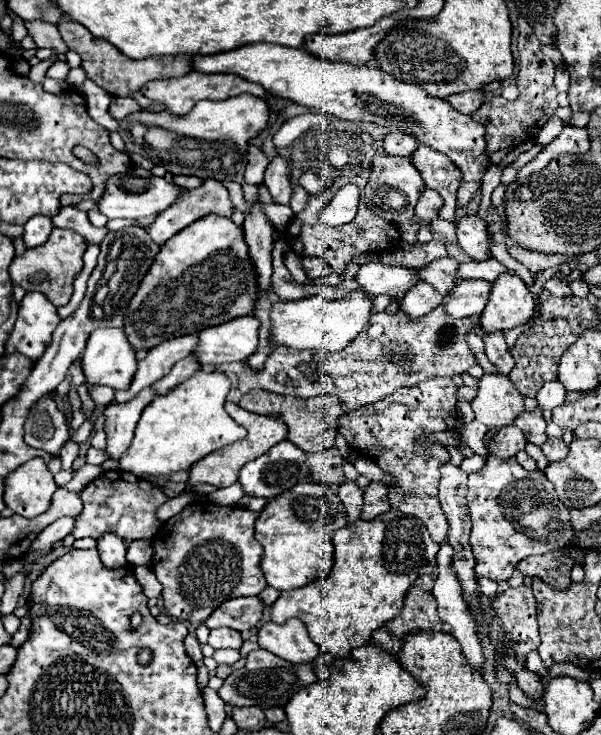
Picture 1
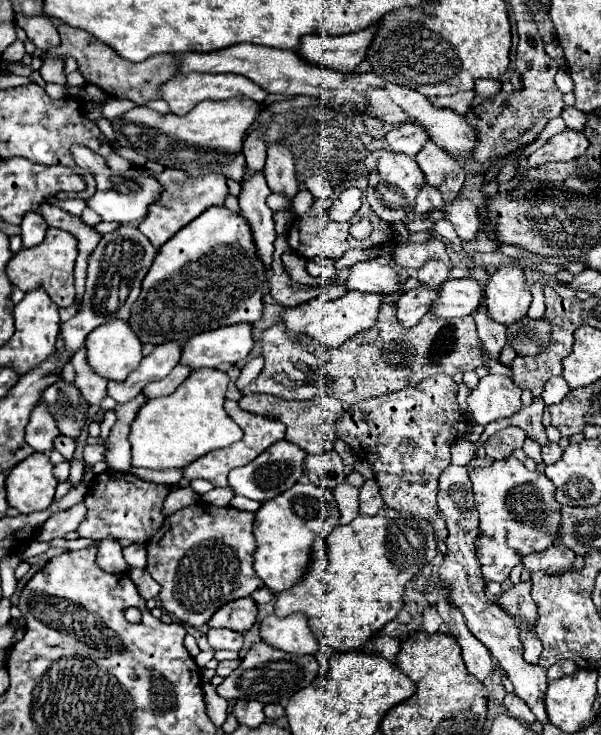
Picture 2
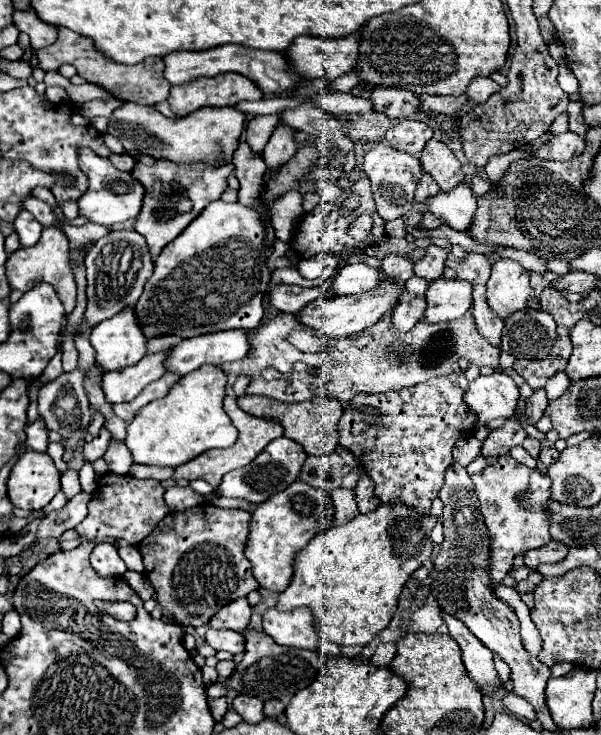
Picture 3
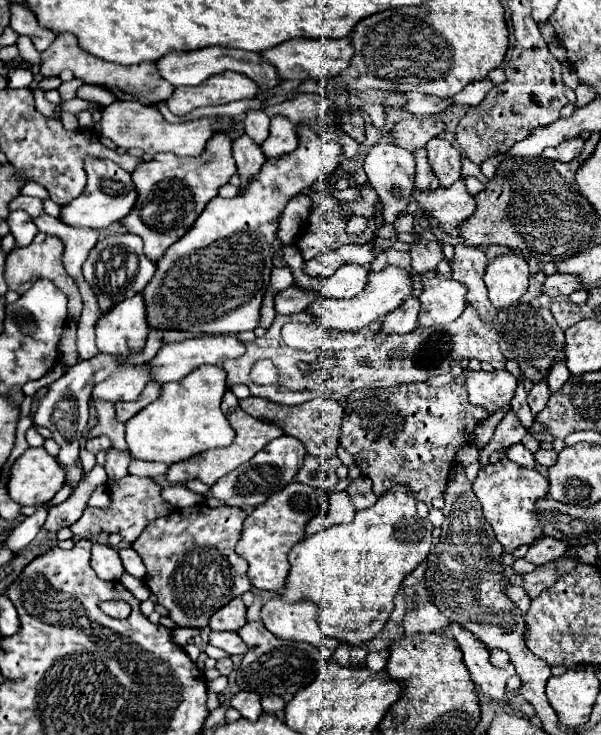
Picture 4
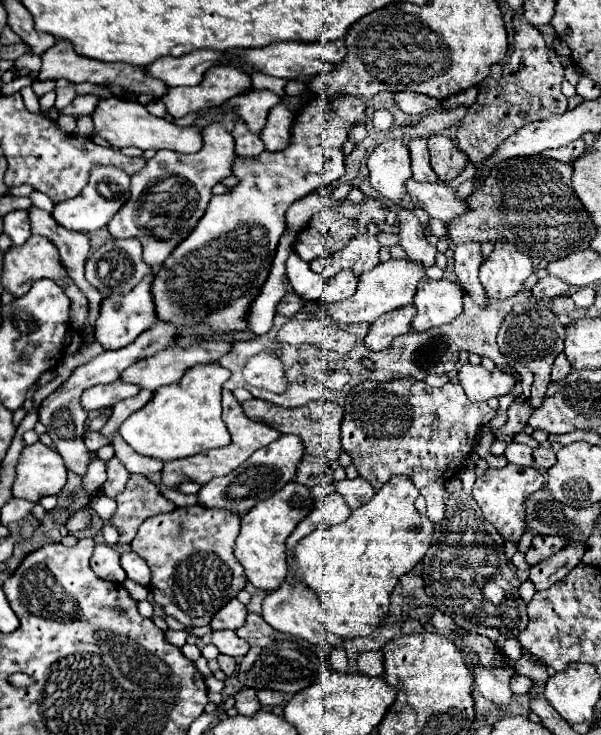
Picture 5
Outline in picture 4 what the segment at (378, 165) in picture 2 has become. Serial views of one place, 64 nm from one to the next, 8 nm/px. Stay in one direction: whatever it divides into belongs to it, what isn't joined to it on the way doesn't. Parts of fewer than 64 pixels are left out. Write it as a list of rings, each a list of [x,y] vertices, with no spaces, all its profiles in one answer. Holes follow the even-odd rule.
[[[380,142],[368,152],[368,156],[364,160],[364,170],[368,174],[368,182],[380,196],[380,202],[384,206],[384,210],[382,210],[384,220],[394,222],[400,216],[400,212],[406,210],[406,206],[410,202],[410,194],[414,188],[414,154],[400,148],[398,144]]]

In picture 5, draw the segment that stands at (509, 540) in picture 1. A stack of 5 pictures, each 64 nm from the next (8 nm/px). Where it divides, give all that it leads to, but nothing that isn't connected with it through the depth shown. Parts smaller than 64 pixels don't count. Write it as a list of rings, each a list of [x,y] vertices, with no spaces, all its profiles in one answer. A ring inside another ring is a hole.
[[[508,464],[502,470],[490,470],[488,468],[486,474],[476,480],[472,496],[478,502],[478,506],[482,508],[482,514],[486,516],[486,520],[504,536],[504,540],[518,542],[520,536],[526,532],[526,524],[524,524],[524,498],[530,492],[540,490],[542,484],[544,484],[544,478],[542,478],[542,474],[536,468]]]

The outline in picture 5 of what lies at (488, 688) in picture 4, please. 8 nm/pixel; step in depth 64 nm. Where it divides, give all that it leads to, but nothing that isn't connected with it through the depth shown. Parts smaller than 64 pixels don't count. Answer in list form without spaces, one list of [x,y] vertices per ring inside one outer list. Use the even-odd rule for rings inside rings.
[[[476,662],[476,666],[472,666],[472,672],[476,676],[476,688],[484,698],[498,706],[508,706],[512,702],[510,678],[514,676],[514,668],[488,670]]]

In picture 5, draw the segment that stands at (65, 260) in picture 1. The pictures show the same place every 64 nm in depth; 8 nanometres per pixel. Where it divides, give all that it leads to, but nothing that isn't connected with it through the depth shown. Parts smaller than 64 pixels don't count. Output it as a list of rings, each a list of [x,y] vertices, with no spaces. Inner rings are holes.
[[[30,236],[26,240],[26,244],[22,246],[12,246],[6,254],[4,254],[4,268],[2,268],[2,286],[6,292],[10,292],[12,296],[22,296],[30,290],[32,282],[38,280],[38,278],[50,278],[54,280],[58,286],[64,288],[66,296],[72,300],[72,310],[70,310],[70,322],[72,322],[72,328],[76,332],[84,330],[84,324],[88,322],[88,316],[90,316],[90,308],[88,308],[88,298],[76,288],[74,280],[68,276],[68,272],[62,268],[60,264],[60,256],[58,256],[58,250],[56,246],[42,238],[42,236]]]

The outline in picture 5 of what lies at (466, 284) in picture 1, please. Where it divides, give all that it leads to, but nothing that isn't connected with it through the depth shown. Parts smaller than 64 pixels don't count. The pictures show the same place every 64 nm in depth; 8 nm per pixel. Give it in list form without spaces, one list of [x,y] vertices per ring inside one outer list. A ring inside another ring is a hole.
[[[422,278],[414,296],[418,312],[412,318],[412,328],[416,332],[426,332],[428,328],[452,322],[462,312],[462,296],[460,284],[448,278]]]

